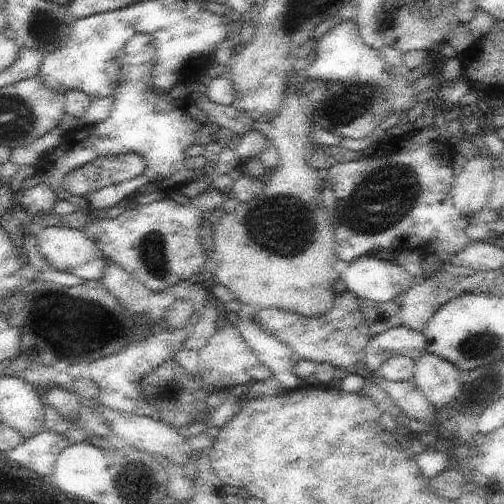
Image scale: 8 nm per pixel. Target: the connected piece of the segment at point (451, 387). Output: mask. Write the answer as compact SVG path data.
M424 352L416 359L413 381L434 408L442 409L457 400L466 375L448 360Z

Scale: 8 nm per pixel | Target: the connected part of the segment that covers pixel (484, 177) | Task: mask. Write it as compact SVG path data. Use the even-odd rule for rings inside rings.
M476 155L467 160L461 172L455 176L452 187L454 206L463 217L472 216L472 214L476 214L476 212L480 212L488 206L489 198L493 191L493 180L492 162L486 156Z

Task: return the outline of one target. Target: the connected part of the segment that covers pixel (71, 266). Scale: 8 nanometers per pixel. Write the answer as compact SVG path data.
M49 221L36 238L38 253L56 270L80 275L85 281L101 280L106 256L83 230L65 227L63 224L57 226Z

